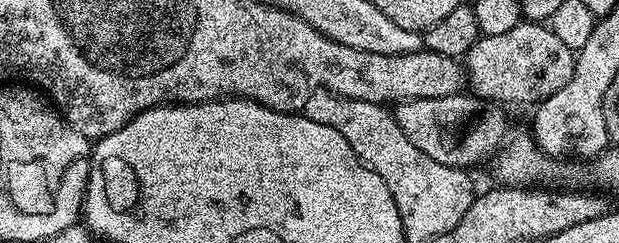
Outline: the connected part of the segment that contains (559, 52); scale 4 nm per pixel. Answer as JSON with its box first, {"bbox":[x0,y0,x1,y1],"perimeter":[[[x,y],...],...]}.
{"bbox":[463,23,574,105],"perimeter":[[[522,23],[503,35],[480,36],[463,58],[467,85],[476,96],[509,105],[529,105],[546,101],[573,74],[574,50],[562,43],[545,23]]]}

